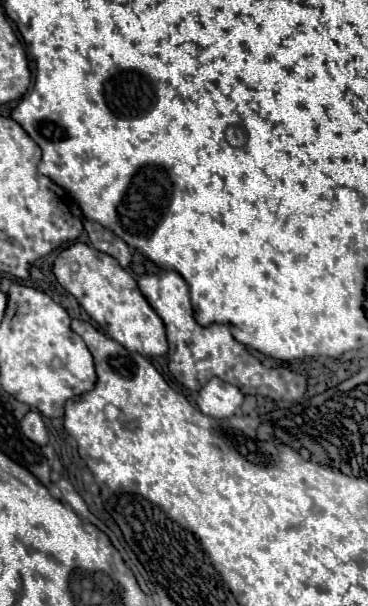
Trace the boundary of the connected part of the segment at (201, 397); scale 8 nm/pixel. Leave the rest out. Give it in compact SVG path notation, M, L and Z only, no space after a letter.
M212 377L200 391L196 397L196 405L202 413L216 417L216 419L224 419L224 417L232 417L236 411L236 399L238 399L238 407L242 403L242 393L226 383L220 381L216 377Z

